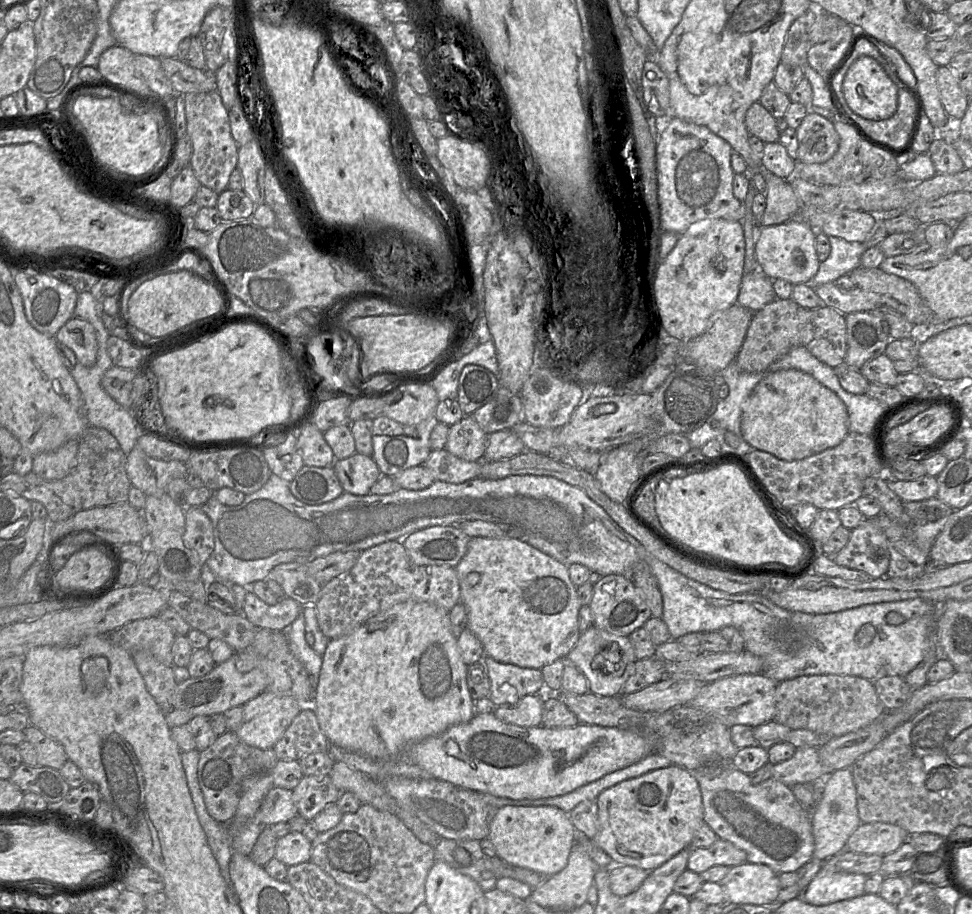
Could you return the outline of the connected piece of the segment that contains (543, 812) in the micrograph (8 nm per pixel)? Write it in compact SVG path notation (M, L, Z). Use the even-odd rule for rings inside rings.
M505 806L496 811L487 839L494 845L497 856L506 862L552 876L566 867L571 850L576 843L576 832L569 813L556 807Z

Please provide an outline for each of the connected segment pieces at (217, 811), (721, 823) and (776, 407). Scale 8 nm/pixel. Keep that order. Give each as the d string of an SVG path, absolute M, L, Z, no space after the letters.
M226 731L200 752L198 781L209 815L220 824L230 823L236 814L241 796L242 782L256 774L269 773L278 762L273 749L261 750L249 746L235 732Z
M731 764L719 775L694 772L702 793L704 822L715 832L718 839L726 840L747 854L747 862L768 865L777 873L798 872L813 859L815 848L812 831L811 811L795 797L792 787L777 780L769 779L753 784L750 776Z
M794 370L768 374L743 403L741 432L753 448L785 461L801 460L838 446L849 433L847 407L811 375Z

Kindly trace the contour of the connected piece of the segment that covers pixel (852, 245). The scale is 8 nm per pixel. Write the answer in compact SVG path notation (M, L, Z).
M830 236L831 252L829 257L820 262L817 274L810 283L814 288L833 283L843 275L861 267L861 256L866 251L863 243L850 242L843 238Z

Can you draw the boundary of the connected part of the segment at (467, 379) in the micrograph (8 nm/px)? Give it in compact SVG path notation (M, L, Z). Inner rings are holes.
M479 365L466 366L460 375L457 401L464 415L472 415L492 400L499 388L499 380Z

